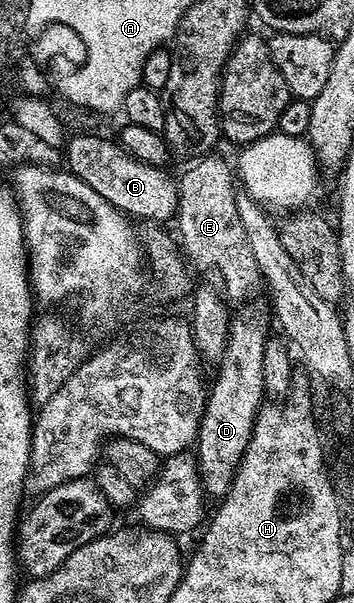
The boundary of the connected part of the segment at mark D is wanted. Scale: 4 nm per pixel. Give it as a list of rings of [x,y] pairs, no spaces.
[[[247,303],[234,310],[231,324],[227,327],[227,346],[218,362],[219,375],[215,382],[210,382],[207,405],[203,409],[203,418],[199,424],[197,438],[197,460],[199,475],[208,498],[222,499],[231,490],[231,484],[239,465],[243,462],[245,451],[249,447],[249,439],[253,435],[255,420],[259,409],[265,404],[265,392],[262,381],[262,364],[264,362],[265,343],[269,338],[267,328],[273,325],[273,317],[268,306]]]

